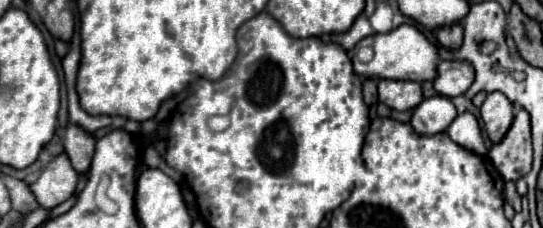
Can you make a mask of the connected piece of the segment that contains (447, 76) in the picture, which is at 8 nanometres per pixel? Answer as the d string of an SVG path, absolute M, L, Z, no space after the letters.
M442 61L438 65L438 77L434 89L444 97L458 97L474 83L474 67L468 61Z

